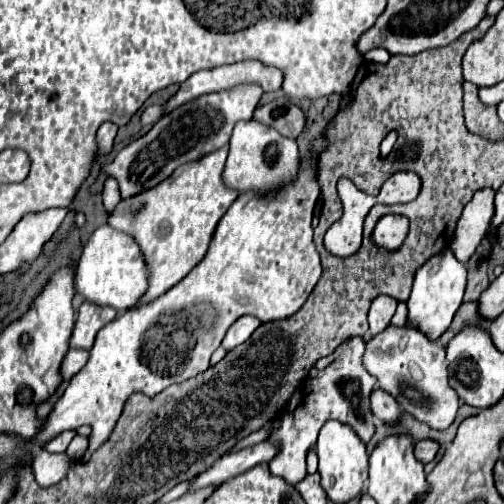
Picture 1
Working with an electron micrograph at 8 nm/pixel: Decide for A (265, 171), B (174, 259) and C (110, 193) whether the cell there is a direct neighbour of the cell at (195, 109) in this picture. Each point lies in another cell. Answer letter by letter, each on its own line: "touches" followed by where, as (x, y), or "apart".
A: touches (234, 127)
B: touches (172, 172)
C: touches (117, 184)

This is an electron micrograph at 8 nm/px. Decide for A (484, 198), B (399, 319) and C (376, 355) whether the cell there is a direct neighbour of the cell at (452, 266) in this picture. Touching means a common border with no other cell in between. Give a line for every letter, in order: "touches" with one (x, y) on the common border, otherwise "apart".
A: touches (456, 255)
B: touches (407, 313)
C: touches (421, 332)

